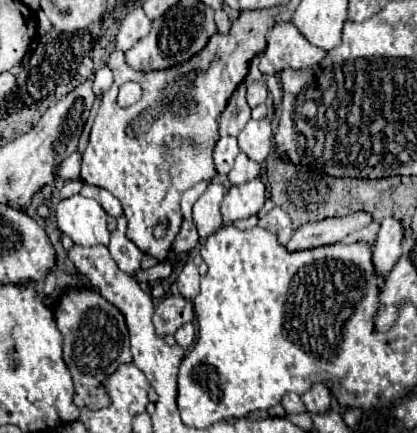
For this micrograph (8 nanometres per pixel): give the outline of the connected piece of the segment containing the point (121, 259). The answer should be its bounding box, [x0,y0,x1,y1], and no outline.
[109,216,143,274]

